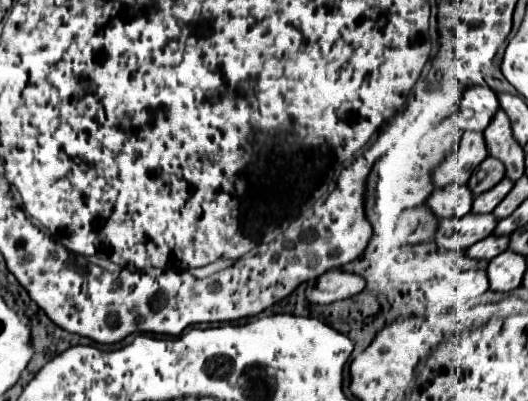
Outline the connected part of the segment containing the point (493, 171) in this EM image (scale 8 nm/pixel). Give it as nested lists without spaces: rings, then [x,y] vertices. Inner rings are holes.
[[[485,158],[477,168],[475,172],[471,174],[467,186],[469,190],[473,192],[473,196],[477,194],[483,194],[487,190],[491,190],[497,182],[501,182],[505,176],[505,170],[503,170],[503,164],[495,158]]]

